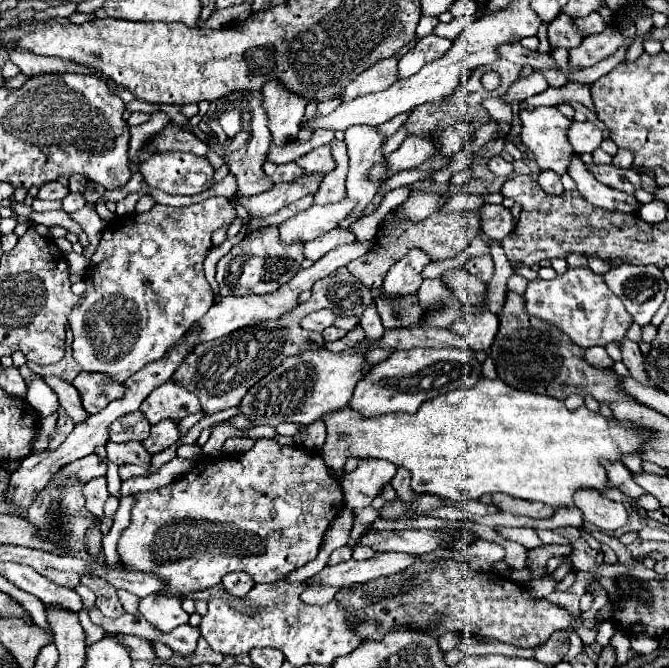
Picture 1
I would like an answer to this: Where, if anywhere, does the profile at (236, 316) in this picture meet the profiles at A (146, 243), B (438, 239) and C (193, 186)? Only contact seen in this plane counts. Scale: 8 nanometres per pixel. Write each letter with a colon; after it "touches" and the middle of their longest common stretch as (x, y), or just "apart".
A: touches (204, 314)
B: touches (360, 256)
C: apart

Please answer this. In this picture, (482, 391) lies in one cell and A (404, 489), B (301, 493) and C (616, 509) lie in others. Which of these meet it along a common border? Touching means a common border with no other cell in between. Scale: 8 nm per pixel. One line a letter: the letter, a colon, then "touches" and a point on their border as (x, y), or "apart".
A: touches (410, 478)
B: touches (323, 459)
C: touches (582, 489)

